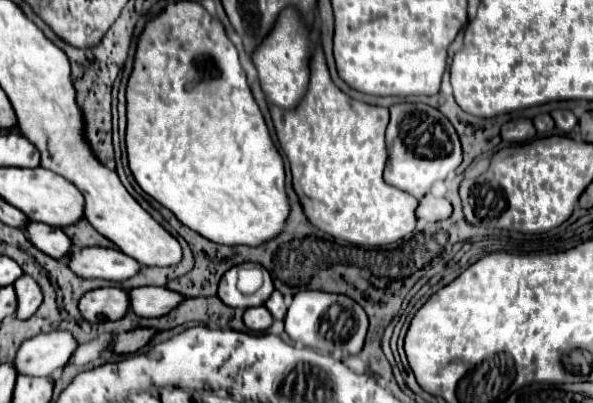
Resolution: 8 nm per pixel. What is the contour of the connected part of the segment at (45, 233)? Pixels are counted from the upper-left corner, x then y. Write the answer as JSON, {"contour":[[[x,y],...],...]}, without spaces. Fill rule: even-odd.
{"contour":[[[31,221],[31,225],[27,225],[27,233],[29,233],[33,245],[37,249],[41,249],[43,253],[47,253],[49,257],[63,259],[63,257],[71,255],[73,241],[59,227]]]}

